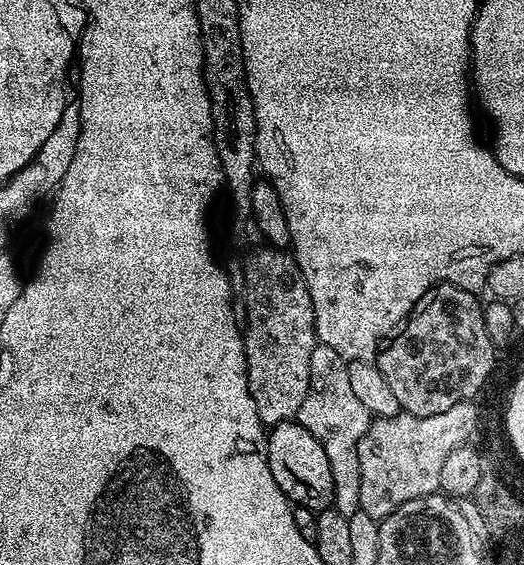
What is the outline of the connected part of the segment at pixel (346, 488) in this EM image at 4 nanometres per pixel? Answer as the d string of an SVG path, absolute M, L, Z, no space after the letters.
M317 342L314 353L310 353L310 385L306 401L302 401L298 421L319 441L326 453L326 461L330 461L330 473L334 481L334 510L352 517L360 511L358 445L368 431L370 416L366 405L358 401L350 385L348 364L349 360L334 353L330 345Z

